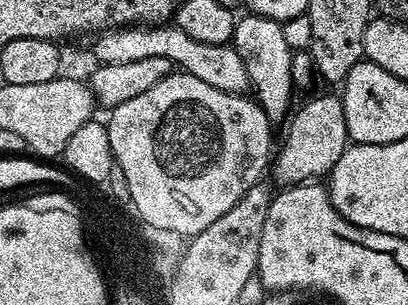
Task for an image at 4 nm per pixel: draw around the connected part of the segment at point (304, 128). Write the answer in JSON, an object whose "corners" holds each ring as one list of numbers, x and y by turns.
{"corners":[[343,96,312,97,300,110,298,109,291,114,290,120,287,122,287,124,289,123,288,138,285,139,281,149,279,146,270,165,270,177,271,173,273,177,271,180,280,187,303,185,313,179,323,178,331,173,334,163,338,163,338,159,342,159,344,150,350,144,344,118]]}

